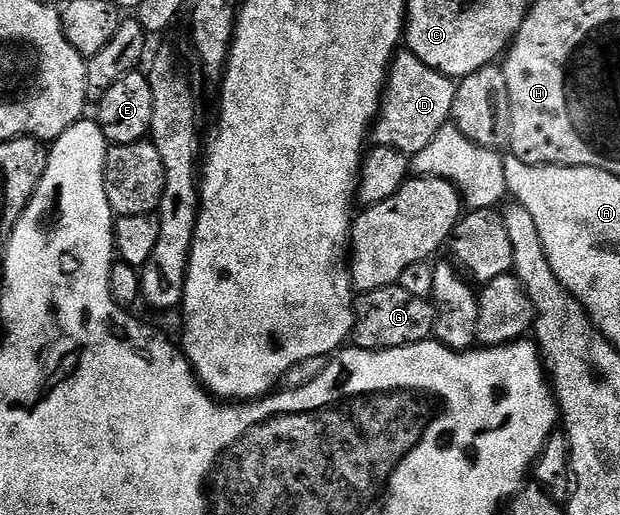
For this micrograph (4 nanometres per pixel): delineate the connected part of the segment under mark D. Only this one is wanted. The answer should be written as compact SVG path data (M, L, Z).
M398 50L389 65L385 89L371 128L372 142L378 147L402 151L410 157L419 154L427 149L427 145L431 145L435 133L439 133L439 129L443 129L450 122L456 92L457 83L450 76L419 61L413 51Z

